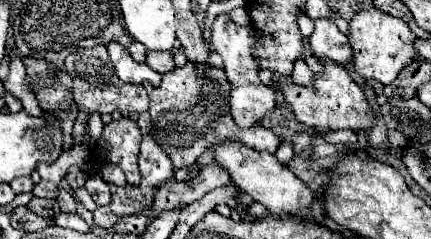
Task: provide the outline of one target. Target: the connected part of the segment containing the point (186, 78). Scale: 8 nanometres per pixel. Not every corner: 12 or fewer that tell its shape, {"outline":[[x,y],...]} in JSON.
{"outline":[[186,64],[144,84],[156,144],[176,168],[224,140],[274,154],[266,128],[236,128],[228,80]]}

